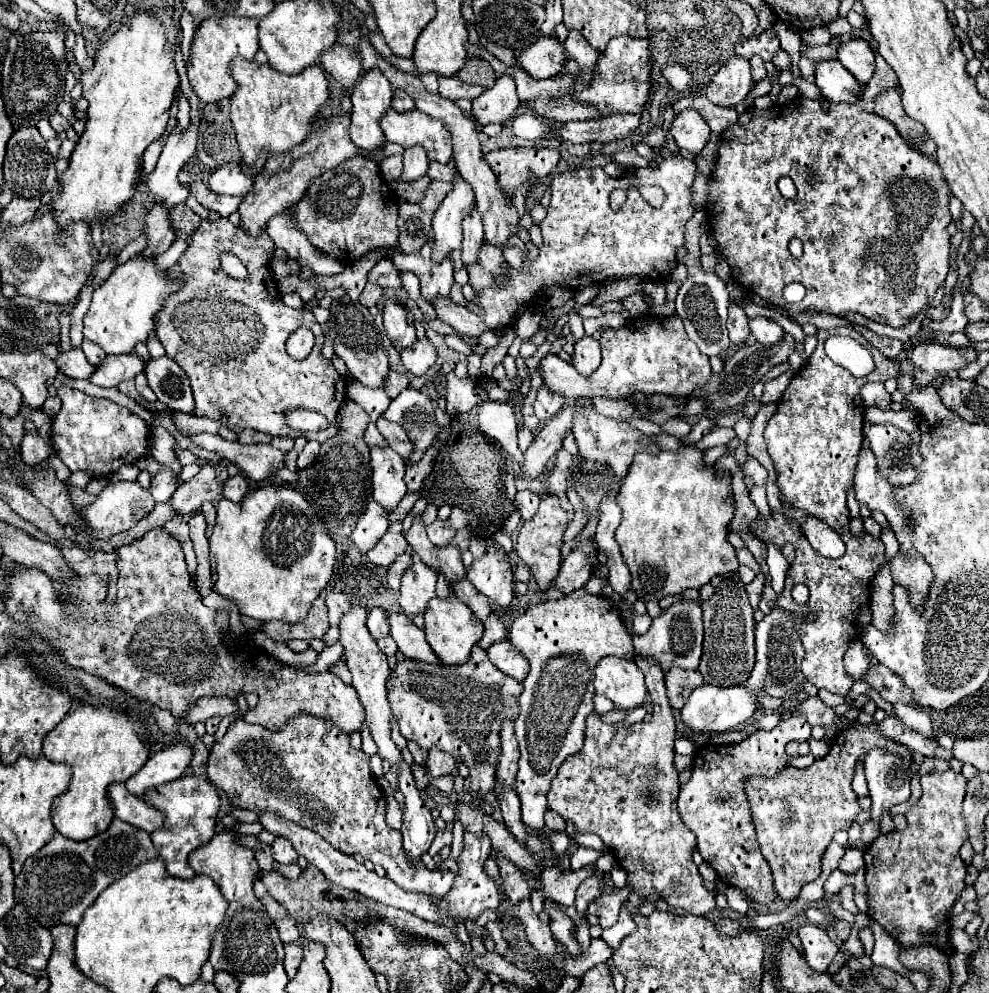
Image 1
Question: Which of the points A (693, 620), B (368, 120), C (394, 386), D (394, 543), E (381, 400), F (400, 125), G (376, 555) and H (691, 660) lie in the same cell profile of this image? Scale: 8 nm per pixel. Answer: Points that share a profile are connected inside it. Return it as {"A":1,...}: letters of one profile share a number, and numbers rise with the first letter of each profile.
{"A":1,"B":2,"C":3,"D":4,"E":5,"F":6,"G":4,"H":1}

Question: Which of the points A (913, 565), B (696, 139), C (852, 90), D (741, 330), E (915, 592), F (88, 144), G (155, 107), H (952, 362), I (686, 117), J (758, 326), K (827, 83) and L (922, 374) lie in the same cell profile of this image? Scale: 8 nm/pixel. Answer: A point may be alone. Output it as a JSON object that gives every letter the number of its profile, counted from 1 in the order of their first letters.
{"A":1,"B":2,"C":3,"D":4,"E":1,"F":5,"G":5,"H":6,"I":2,"J":7,"K":3,"L":6}

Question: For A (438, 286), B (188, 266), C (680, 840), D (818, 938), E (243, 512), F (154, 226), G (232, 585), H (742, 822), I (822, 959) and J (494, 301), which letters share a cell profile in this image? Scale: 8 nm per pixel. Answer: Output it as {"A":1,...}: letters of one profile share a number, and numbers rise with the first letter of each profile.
{"A":1,"B":2,"C":3,"D":4,"E":5,"F":6,"G":5,"H":7,"I":4,"J":8}

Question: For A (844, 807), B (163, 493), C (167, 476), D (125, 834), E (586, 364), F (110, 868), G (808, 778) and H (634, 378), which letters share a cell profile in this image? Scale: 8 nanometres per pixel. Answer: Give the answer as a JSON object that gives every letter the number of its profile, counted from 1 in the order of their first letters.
{"A":1,"B":2,"C":2,"D":3,"E":4,"F":3,"G":1,"H":5}

